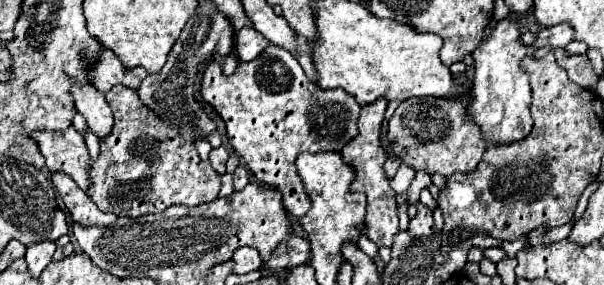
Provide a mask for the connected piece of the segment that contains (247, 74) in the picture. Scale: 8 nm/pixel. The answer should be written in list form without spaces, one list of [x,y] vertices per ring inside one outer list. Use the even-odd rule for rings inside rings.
[[[269,45],[259,59],[239,63],[229,77],[223,75],[219,63],[209,63],[201,81],[201,95],[225,121],[227,137],[243,165],[257,181],[281,189],[285,209],[297,219],[307,215],[311,207],[305,185],[297,175],[297,155],[305,151],[339,153],[345,143],[357,137],[361,105],[341,89],[325,91],[313,85],[299,61],[277,45]]]

